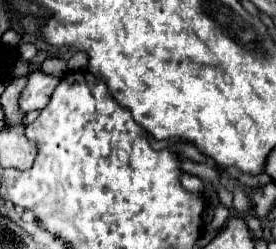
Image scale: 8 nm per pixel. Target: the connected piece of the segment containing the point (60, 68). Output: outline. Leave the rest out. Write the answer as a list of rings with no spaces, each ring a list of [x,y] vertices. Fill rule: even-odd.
[[[46,58],[42,62],[40,70],[46,74],[52,74],[56,78],[62,78],[68,72],[68,66],[66,66],[66,60],[62,60],[62,58]]]

